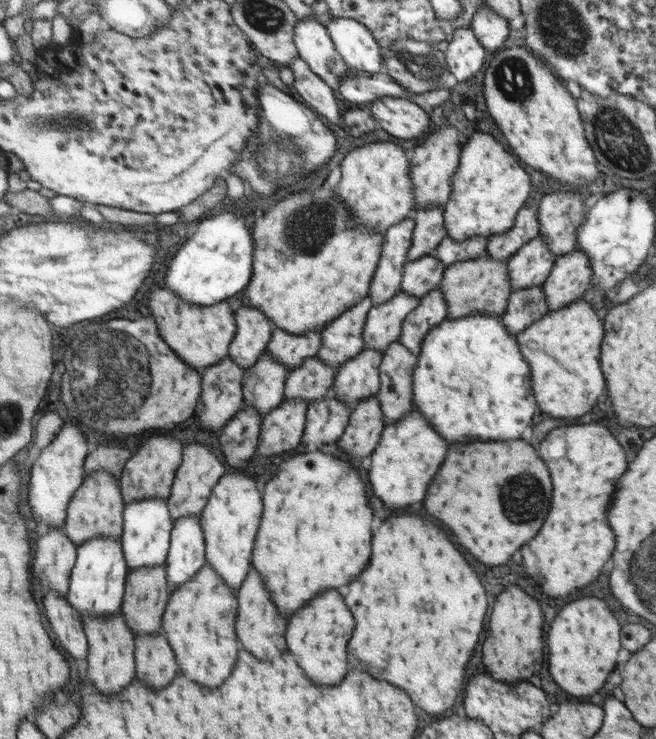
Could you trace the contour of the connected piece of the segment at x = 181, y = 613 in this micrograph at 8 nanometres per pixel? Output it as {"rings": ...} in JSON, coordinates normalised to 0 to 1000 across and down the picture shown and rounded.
{"rings":[[[320,766],[308,767],[296,783],[262,800],[248,850],[259,861],[280,912],[311,931],[335,928],[351,915],[363,890],[363,863],[357,855],[363,828],[361,800],[351,796]]]}

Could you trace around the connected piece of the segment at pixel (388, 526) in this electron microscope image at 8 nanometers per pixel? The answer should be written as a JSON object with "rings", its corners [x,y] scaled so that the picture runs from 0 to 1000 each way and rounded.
{"rings":[[[604,696],[604,698],[595,698],[591,704],[585,704],[582,712],[576,712],[576,717],[570,723],[570,763],[564,763],[564,769],[558,769],[558,774],[552,774],[552,779],[546,779],[546,785],[540,785],[540,790],[530,790],[527,817],[534,817],[534,823],[540,823],[540,834],[546,834],[546,855],[540,855],[540,866],[534,866],[534,899],[537,899],[537,904],[549,904],[576,920],[588,920],[588,923],[610,928],[613,934],[625,936],[625,942],[631,942],[631,953],[637,953],[652,966],[674,966],[677,961],[692,955],[695,945],[704,939],[707,926],[710,926],[707,904],[710,904],[710,899],[713,899],[713,893],[716,893],[716,888],[720,888],[720,882],[732,866],[735,853],[738,853],[744,812],[741,812],[741,798],[732,790],[729,777],[710,760],[710,755],[704,752],[698,739],[689,736],[680,717],[668,714],[662,706],[640,701],[634,696]]]}

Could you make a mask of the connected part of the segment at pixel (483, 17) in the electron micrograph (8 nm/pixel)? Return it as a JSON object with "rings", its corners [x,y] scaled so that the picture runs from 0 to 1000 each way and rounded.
{"rings":[[[741,8],[723,22],[718,39],[738,65],[756,72],[759,65],[767,65],[768,55],[774,51],[774,35],[771,24],[759,22],[747,8]]]}

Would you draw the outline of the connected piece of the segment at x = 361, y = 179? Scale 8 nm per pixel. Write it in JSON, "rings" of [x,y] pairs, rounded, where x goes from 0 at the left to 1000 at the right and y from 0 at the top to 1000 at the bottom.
{"rings":[[[570,192],[537,203],[521,217],[521,240],[511,253],[517,269],[529,276],[546,303],[564,313],[591,313],[630,291],[634,265],[630,258],[628,217],[601,192]]]}

